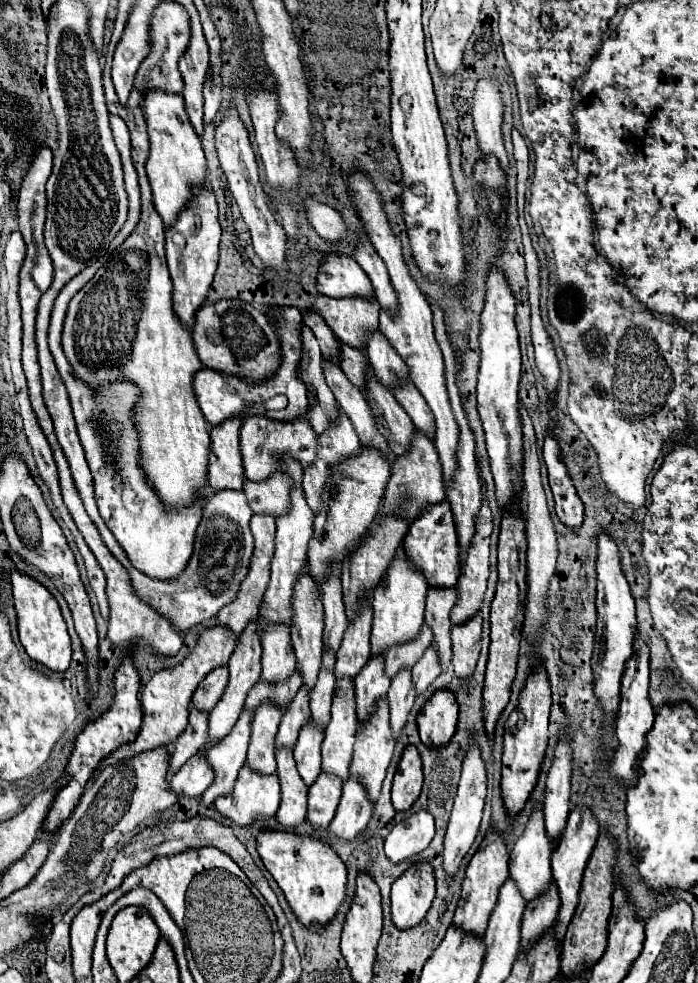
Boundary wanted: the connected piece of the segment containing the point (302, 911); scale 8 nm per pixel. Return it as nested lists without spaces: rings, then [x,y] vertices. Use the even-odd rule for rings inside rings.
[[[262,829],[256,837],[256,849],[264,867],[284,891],[292,911],[306,927],[312,927],[314,921],[326,925],[336,915],[346,895],[346,865],[328,841],[310,835]]]

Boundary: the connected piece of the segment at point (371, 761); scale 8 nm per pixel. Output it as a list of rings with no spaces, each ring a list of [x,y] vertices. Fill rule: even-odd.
[[[382,697],[382,705],[378,705],[378,713],[374,713],[374,717],[370,717],[370,721],[366,721],[366,725],[362,725],[362,729],[358,729],[356,733],[356,745],[354,745],[354,755],[350,763],[350,775],[360,779],[360,783],[368,789],[368,795],[372,801],[376,801],[380,795],[380,787],[392,759],[394,743],[396,741],[394,741],[394,735],[390,733],[390,713],[386,705],[386,697]]]

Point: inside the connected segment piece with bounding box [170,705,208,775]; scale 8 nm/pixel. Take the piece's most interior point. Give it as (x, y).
(193, 737)

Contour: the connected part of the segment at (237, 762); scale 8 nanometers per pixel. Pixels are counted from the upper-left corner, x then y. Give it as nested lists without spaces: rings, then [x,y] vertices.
[[[244,709],[242,717],[238,717],[238,725],[234,725],[234,729],[226,737],[222,737],[218,745],[212,745],[208,749],[208,761],[214,767],[216,779],[202,795],[202,803],[206,807],[210,807],[218,795],[232,793],[238,771],[246,761],[246,751],[252,733],[252,717],[254,713],[246,713]]]

